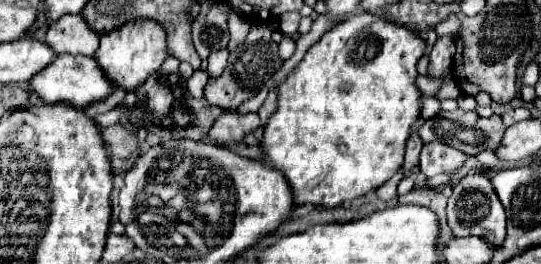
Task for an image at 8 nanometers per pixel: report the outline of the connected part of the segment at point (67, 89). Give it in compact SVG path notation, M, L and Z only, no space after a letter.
M58 55L50 65L46 65L36 77L30 81L30 91L36 93L44 103L68 103L76 109L82 109L94 101L104 101L114 93L114 85L104 77L102 69L90 57L72 57L72 55Z

